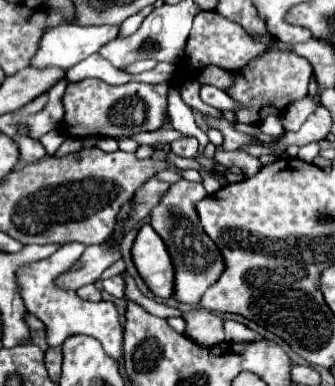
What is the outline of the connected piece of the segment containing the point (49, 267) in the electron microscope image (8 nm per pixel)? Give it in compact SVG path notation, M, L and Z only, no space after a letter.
M69 242L63 244L53 256L31 264L29 268L23 268L17 276L23 292L23 302L27 306L29 312L33 312L43 324L45 324L45 334L47 334L47 344L49 348L57 348L65 342L65 338L69 338L69 334L87 334L93 336L101 342L103 350L117 362L121 364L123 358L123 326L119 322L119 312L115 308L113 302L89 302L89 300L81 300L75 292L69 290L59 290L53 286L53 280L65 272L67 268L71 268L71 264L75 264L79 260L79 256L83 254L85 244L81 242Z

